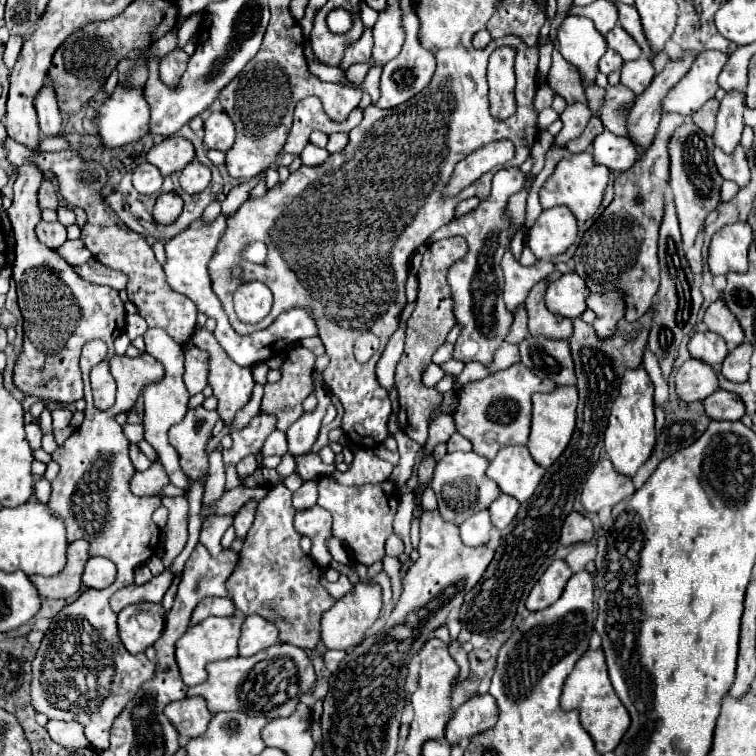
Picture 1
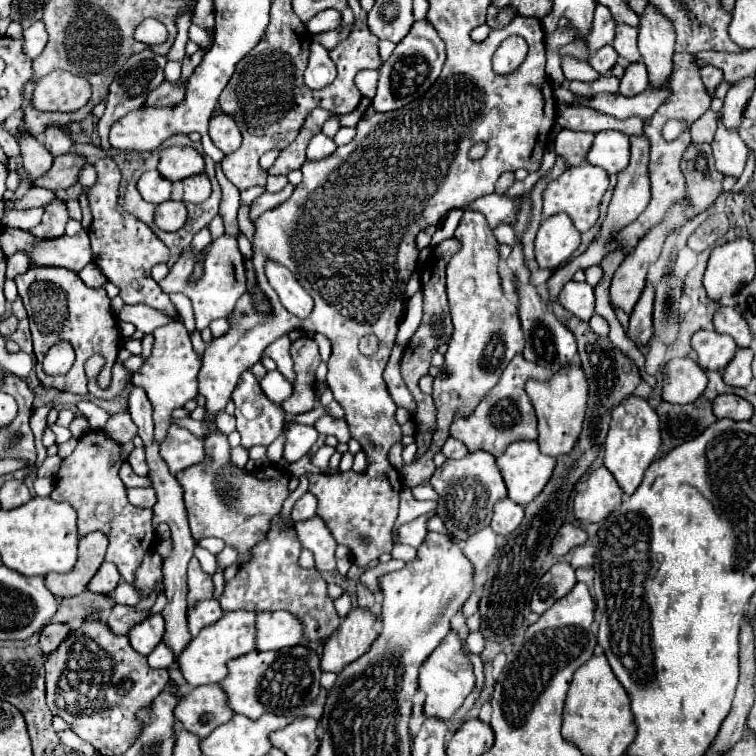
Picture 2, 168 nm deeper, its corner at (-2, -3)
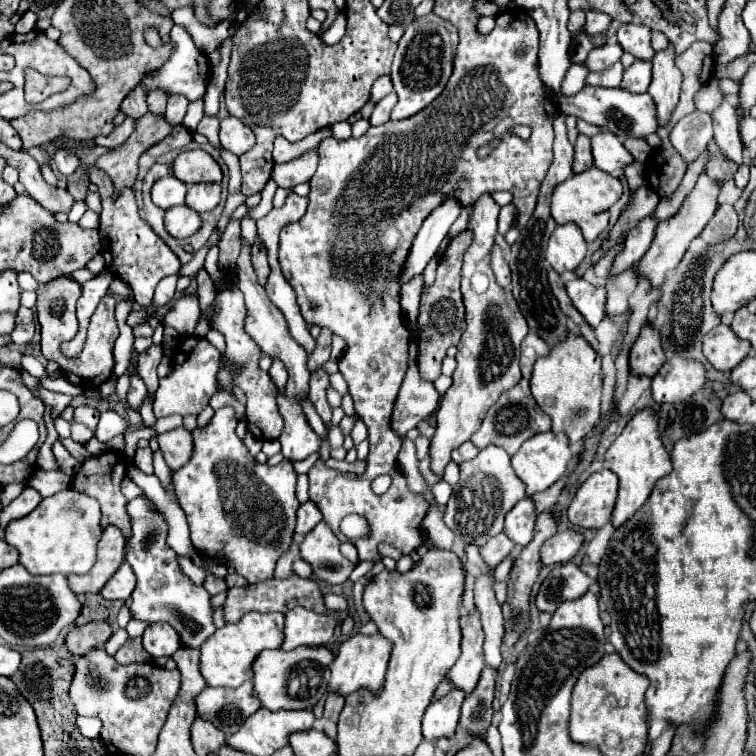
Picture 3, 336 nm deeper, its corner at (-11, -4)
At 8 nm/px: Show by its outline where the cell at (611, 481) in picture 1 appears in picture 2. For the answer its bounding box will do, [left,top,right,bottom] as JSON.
[574,467,622,523]

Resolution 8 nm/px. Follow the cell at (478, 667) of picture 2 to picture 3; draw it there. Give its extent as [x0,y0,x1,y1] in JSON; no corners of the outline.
[461,666,497,734]

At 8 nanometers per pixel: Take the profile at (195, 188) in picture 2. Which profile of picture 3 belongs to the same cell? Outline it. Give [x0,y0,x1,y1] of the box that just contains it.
[185,182,221,214]

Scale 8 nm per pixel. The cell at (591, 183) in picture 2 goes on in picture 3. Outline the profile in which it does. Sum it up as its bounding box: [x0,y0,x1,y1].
[551,168,623,242]

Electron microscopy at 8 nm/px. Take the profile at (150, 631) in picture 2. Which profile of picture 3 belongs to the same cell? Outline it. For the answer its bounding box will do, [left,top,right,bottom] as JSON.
[143,622,181,656]

